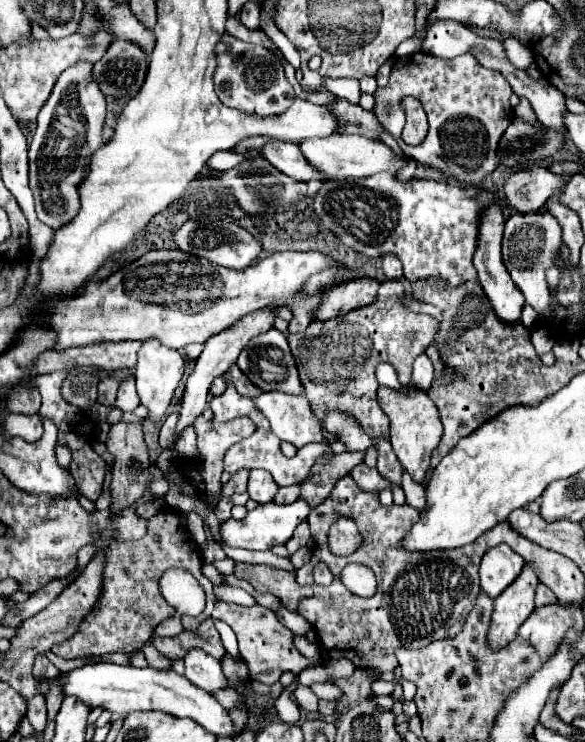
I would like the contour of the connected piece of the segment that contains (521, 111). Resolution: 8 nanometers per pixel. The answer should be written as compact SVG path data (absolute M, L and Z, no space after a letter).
M521 99L521 103L519 103L519 107L515 109L515 115L517 117L521 117L521 119L525 119L525 121L537 121L537 117L535 117L535 113L533 113L533 109L531 109L531 105L529 105L529 101L525 101L525 99Z

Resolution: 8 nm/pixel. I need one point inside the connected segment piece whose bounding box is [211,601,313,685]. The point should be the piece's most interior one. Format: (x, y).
(266, 646)

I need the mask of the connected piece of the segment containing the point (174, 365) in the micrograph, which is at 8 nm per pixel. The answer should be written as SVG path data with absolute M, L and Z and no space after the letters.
M147 339L139 353L137 353L137 367L135 367L135 377L137 377L137 393L141 397L141 405L149 409L149 419L151 423L159 425L161 419L167 415L167 409L171 405L173 393L183 377L185 371L185 357L181 351L165 347L157 339Z

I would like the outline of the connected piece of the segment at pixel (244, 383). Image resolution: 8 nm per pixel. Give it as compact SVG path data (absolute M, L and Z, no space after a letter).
M233 365L225 375L223 375L225 379L231 379L233 383L235 383L235 387L237 387L237 391L243 395L243 397L257 397L257 393L263 393L261 389L257 389L257 385L253 385L243 373L241 373L241 369L237 367L237 365Z

